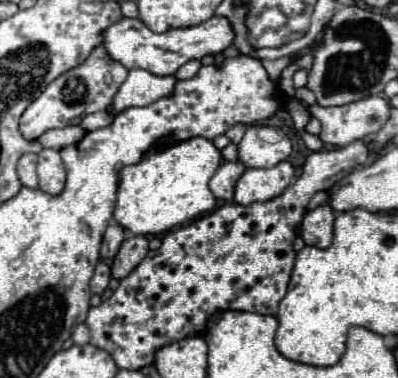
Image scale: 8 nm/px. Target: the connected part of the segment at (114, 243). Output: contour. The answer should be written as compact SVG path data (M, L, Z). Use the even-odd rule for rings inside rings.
M109 223L107 231L105 231L105 235L103 235L101 257L105 257L105 259L113 259L113 257L117 255L117 251L119 251L123 239L125 239L125 231L123 231L123 227L117 225L117 223Z

